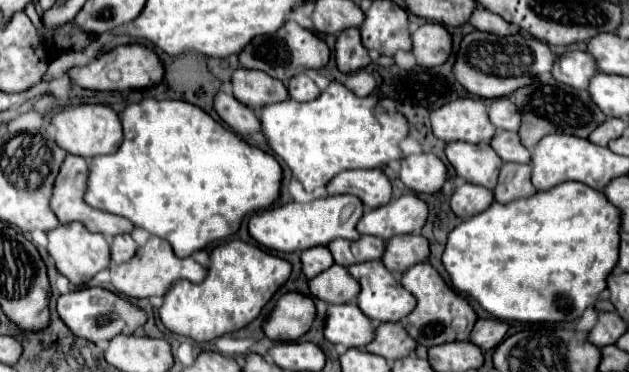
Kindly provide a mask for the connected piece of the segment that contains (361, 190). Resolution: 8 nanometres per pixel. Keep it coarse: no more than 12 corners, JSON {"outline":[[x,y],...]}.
{"outline":[[344,170],[328,182],[328,194],[354,194],[368,208],[392,196],[386,174]]}

